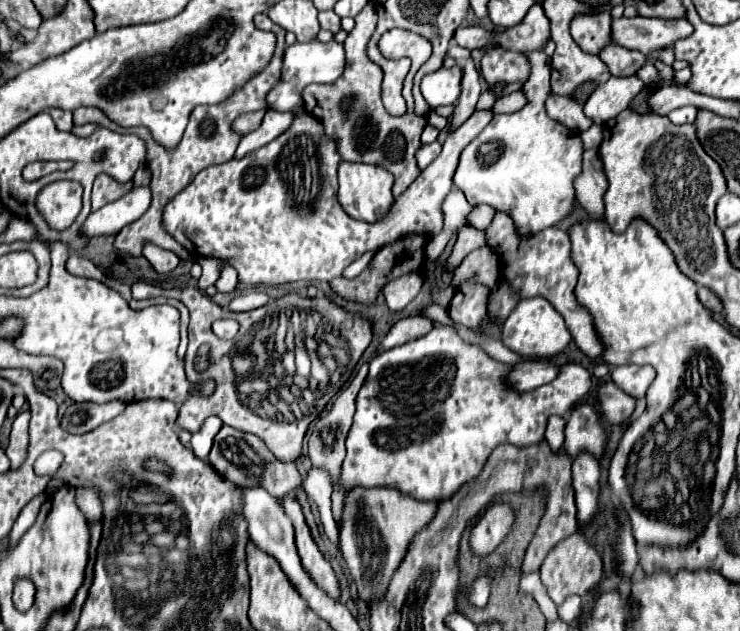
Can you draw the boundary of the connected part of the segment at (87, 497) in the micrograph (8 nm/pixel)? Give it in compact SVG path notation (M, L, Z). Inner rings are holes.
M77 489L75 503L83 511L83 515L87 515L87 523L91 527L91 533L93 533L93 537L97 537L99 529L101 529L101 503L99 503L99 495L95 493L95 489Z

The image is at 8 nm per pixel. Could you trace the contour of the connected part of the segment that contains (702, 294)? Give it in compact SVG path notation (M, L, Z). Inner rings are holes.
M699 287L697 297L699 297L699 301L703 303L703 307L705 307L705 309L709 309L711 313L723 313L721 299L719 299L713 291L709 291L707 287Z

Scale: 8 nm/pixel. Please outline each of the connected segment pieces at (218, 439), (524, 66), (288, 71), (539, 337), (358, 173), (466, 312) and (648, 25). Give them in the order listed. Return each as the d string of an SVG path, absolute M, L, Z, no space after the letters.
M223 425L221 431L215 435L213 449L209 453L209 465L225 479L237 485L247 485L247 487L259 485L259 487L265 487L275 497L281 497L285 491L275 489L275 475L271 475L271 459L273 459L273 453L265 447L263 439L259 439L253 433L233 429L229 425Z
M493 47L485 53L481 61L481 73L489 85L497 83L527 83L529 79L529 61L521 53L505 51L501 47Z
M309 41L309 43L295 43L285 49L283 53L283 67L281 67L281 79L279 83L267 93L267 107L275 111L291 111L295 115L301 115L301 91L309 83L333 83L345 67L345 51L341 43L329 41L329 43L319 43L319 41Z
M533 297L533 299L521 299L517 307L511 311L511 315L505 321L501 341L505 347L515 351L521 357L531 357L531 359L551 359L553 355L561 353L569 343L571 343L571 333L565 325L563 315L551 307L551 303L543 297Z
M347 163L339 165L339 203L347 215L357 221L377 223L377 219L387 217L395 197L393 197L393 175L379 165L365 163Z
M467 283L456 289L455 297L450 303L449 315L453 321L481 333L479 323L487 315L487 297L489 289L477 283Z
M621 17L611 23L611 41L615 45L653 53L671 47L677 39L689 37L693 27L687 19L647 19L647 17Z

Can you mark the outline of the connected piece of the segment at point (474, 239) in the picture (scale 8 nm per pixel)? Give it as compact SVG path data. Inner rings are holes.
M463 225L459 231L457 231L457 239L455 239L455 245L453 245L453 251L451 255L445 259L443 263L443 269L445 273L453 271L455 267L459 267L459 263L463 261L465 255L469 255L473 249L485 245L485 235L483 231L479 229L473 229L469 225Z

